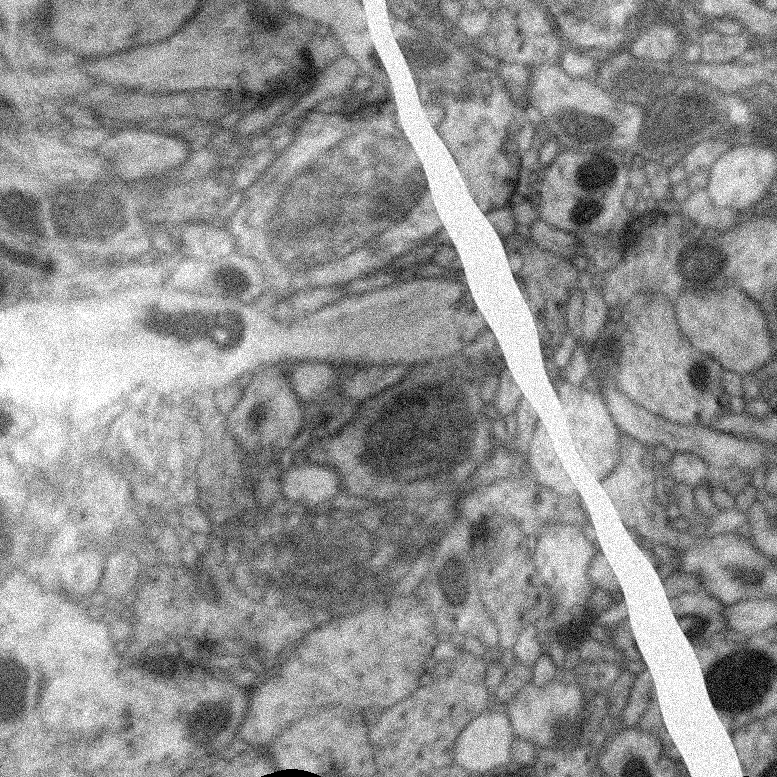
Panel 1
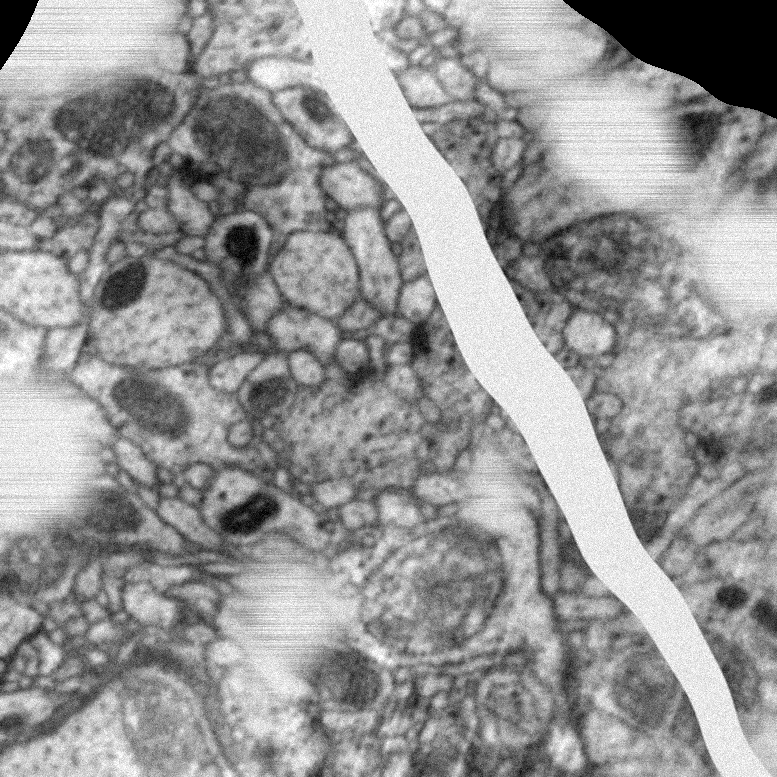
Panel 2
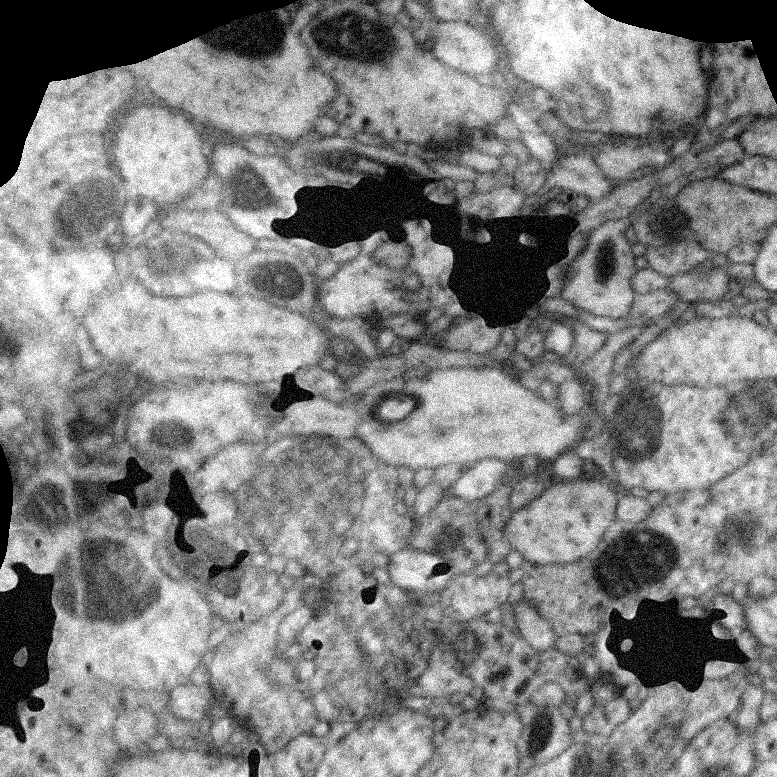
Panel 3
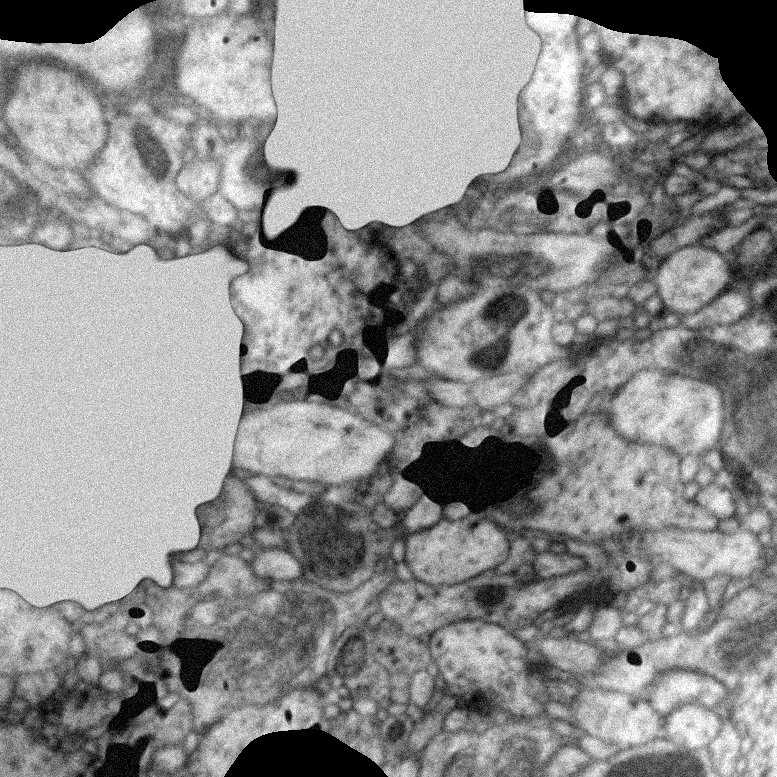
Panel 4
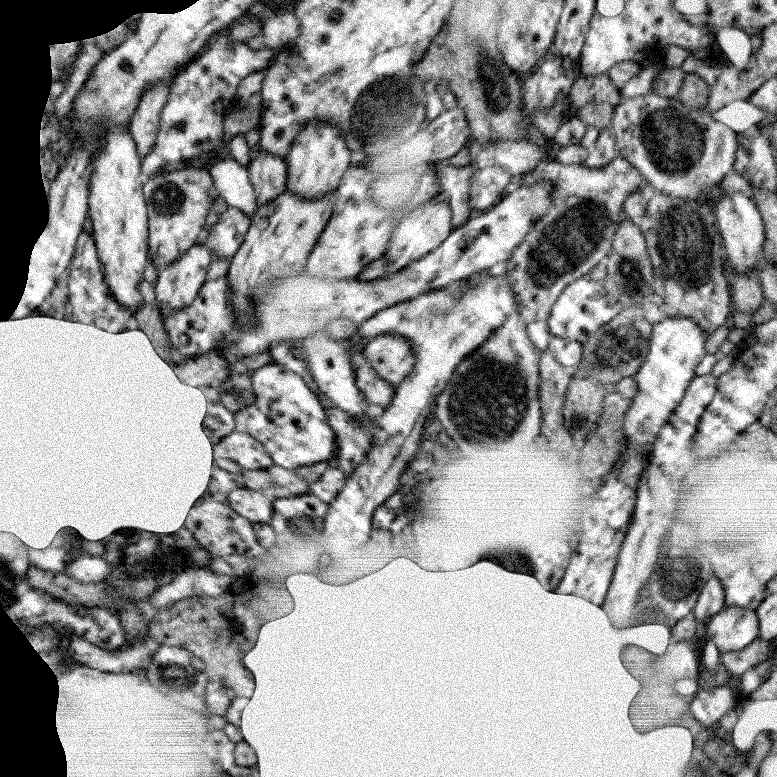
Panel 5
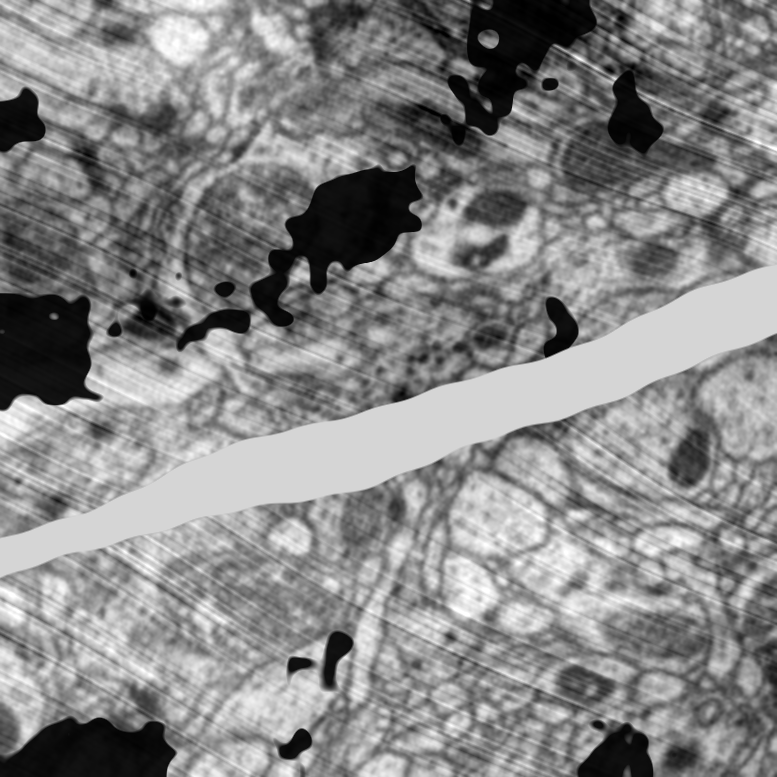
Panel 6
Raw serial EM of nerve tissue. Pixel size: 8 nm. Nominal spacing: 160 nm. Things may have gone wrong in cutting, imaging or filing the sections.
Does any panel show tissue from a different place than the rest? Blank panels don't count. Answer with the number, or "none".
5

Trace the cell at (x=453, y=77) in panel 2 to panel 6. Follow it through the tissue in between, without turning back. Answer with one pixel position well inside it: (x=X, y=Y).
(x=449, y=697)

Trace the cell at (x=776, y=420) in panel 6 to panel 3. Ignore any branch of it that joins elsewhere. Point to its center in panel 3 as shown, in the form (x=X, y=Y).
(x=710, y=353)

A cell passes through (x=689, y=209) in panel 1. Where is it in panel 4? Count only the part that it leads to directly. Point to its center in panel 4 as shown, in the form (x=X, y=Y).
(x=736, y=304)

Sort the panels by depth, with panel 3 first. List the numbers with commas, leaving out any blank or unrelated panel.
3, 4, 1, 6, 2

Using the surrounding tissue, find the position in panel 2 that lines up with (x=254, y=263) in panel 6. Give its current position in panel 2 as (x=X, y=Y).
(x=425, y=565)

